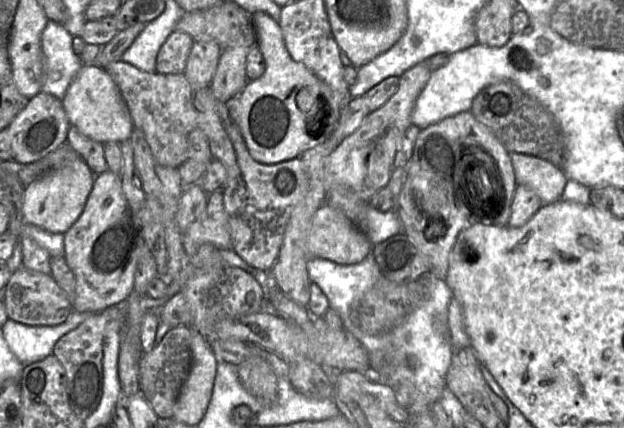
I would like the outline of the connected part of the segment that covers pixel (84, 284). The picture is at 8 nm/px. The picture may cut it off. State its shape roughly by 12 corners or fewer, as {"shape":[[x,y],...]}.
{"shape":[[120,174],[96,175],[64,234],[72,309],[99,313],[134,290],[147,248]]}

